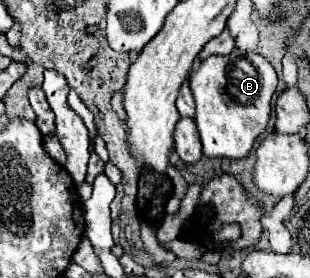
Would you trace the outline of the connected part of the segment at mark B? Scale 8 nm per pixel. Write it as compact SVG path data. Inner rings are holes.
M235 50L235 54L227 56L209 56L199 64L199 68L189 76L191 92L197 102L195 110L195 124L201 134L203 142L203 154L207 158L245 158L249 150L253 148L255 138L265 130L271 114L271 98L277 90L277 74L271 62L267 62L261 54L243 54L241 50Z

